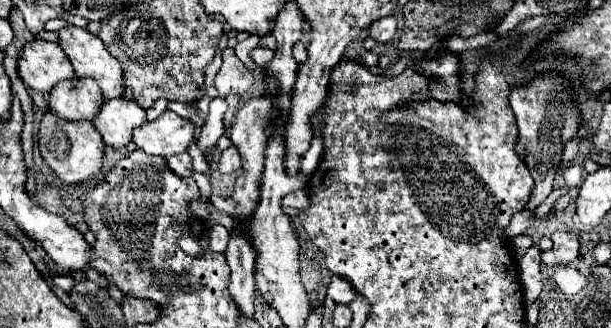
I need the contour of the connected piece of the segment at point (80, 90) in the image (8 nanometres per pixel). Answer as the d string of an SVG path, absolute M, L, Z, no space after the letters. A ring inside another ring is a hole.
M76 79L56 85L48 95L48 105L56 117L72 123L94 121L104 105L104 97L92 79Z

